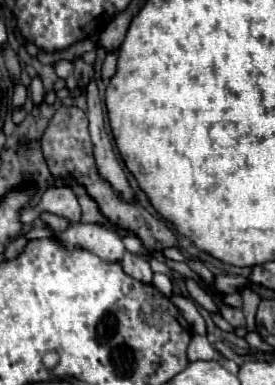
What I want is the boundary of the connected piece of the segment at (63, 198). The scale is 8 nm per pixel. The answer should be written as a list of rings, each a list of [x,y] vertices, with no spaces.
[[[51,186],[43,192],[37,206],[26,208],[20,214],[22,224],[32,224],[41,213],[51,212],[65,216],[69,222],[81,222],[81,206],[71,190],[71,186]]]

